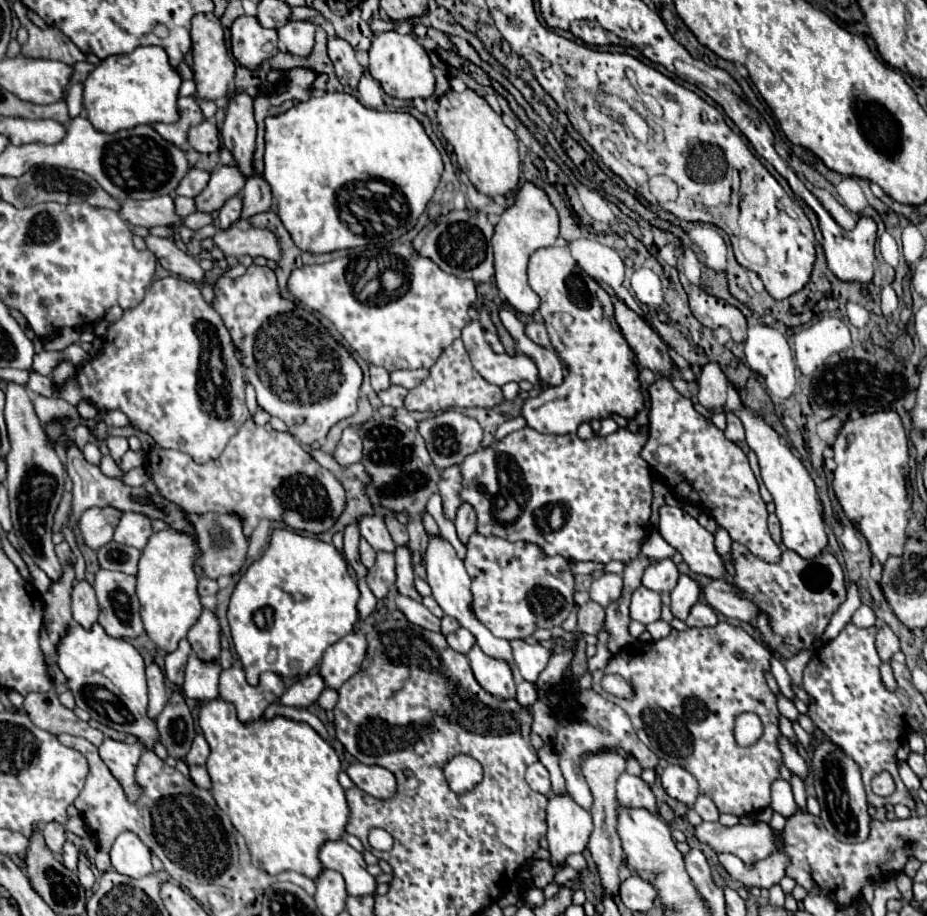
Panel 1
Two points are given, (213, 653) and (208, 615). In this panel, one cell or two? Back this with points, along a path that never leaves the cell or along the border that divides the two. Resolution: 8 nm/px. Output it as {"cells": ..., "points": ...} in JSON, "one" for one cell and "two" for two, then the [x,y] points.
{"cells":"one","points":[[213,634]]}

